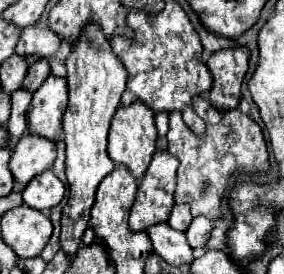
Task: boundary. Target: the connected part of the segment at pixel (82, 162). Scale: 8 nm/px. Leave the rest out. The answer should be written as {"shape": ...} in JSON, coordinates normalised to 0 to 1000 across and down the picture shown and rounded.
{"shape":[[[310,88],[310,117],[296,117],[296,146],[282,161],[254,161],[246,204],[232,219],[239,248],[239,343],[246,372],[225,409],[218,467],[232,518],[232,650],[246,672],[239,745],[218,766],[218,854],[211,898],[261,934],[296,839],[310,832],[310,788],[331,745],[338,686],[366,642],[380,642],[408,599],[380,569],[380,467],[387,438],[423,387],[423,350],[444,328],[451,270],[437,263],[437,234],[394,204],[380,146],[366,146],[366,117],[338,102],[338,88]]]}

